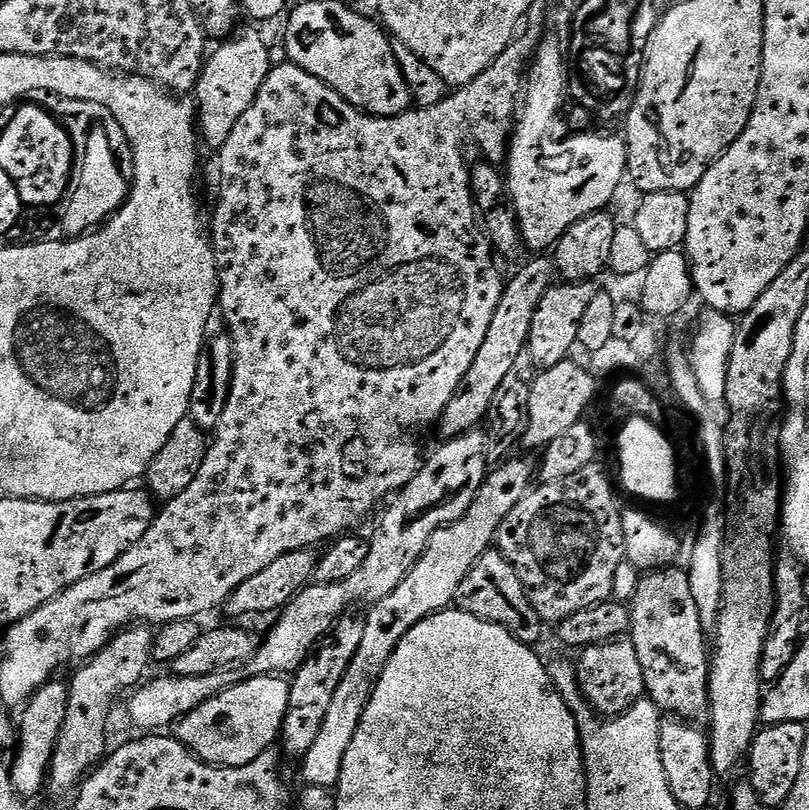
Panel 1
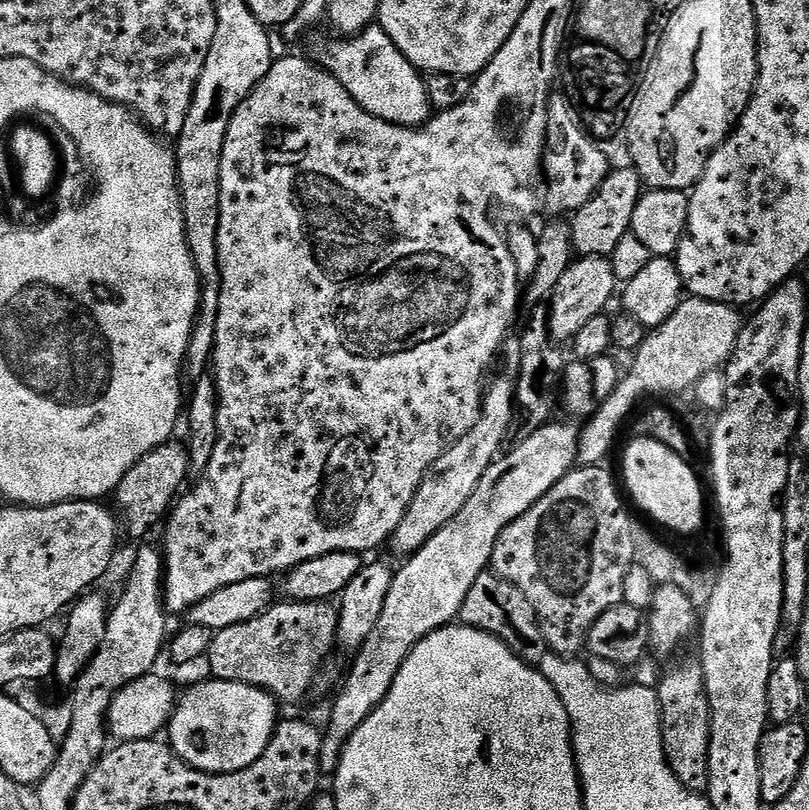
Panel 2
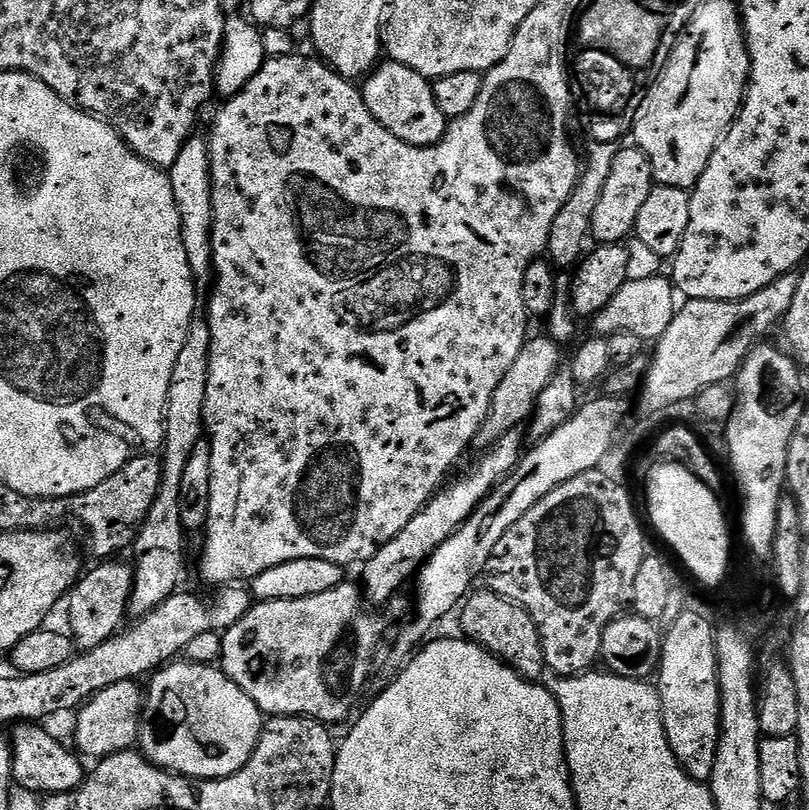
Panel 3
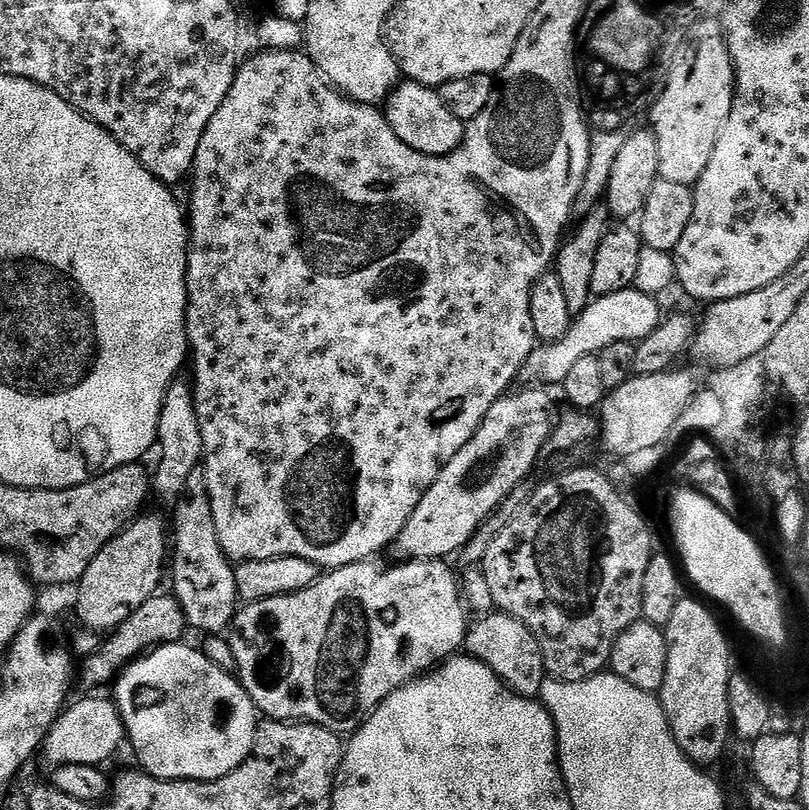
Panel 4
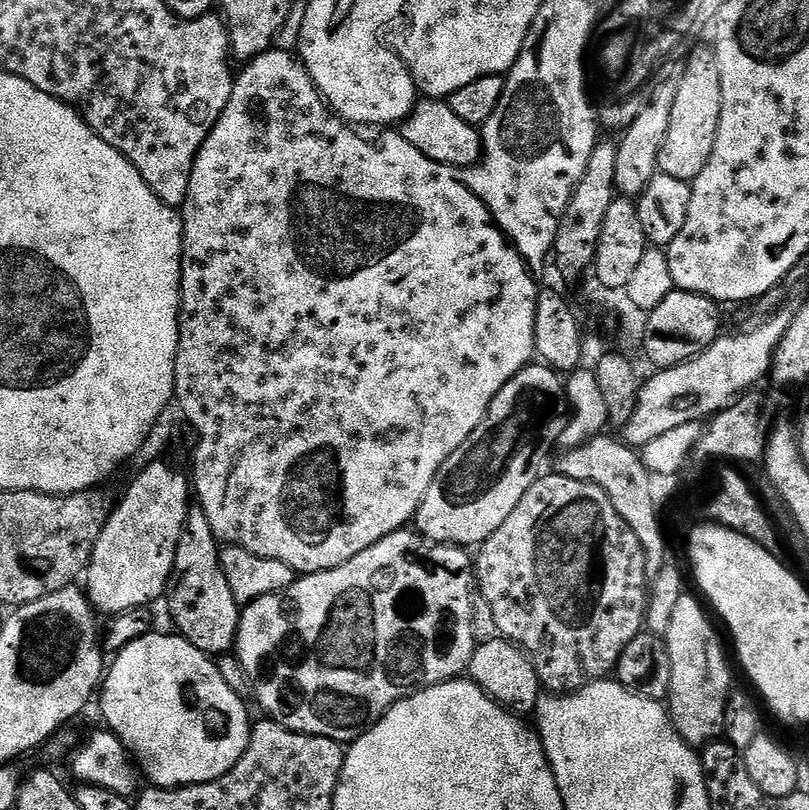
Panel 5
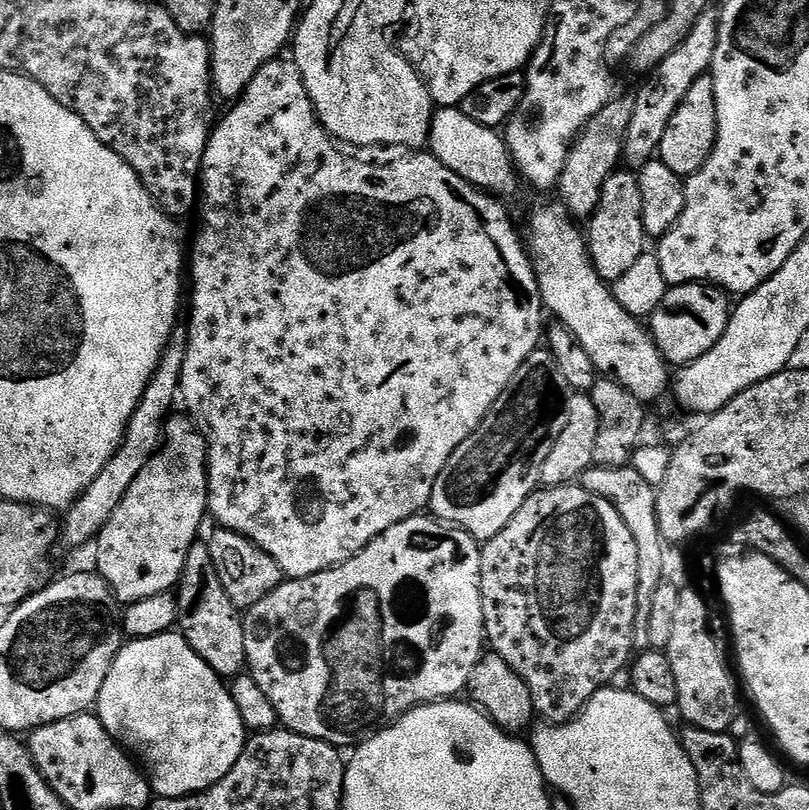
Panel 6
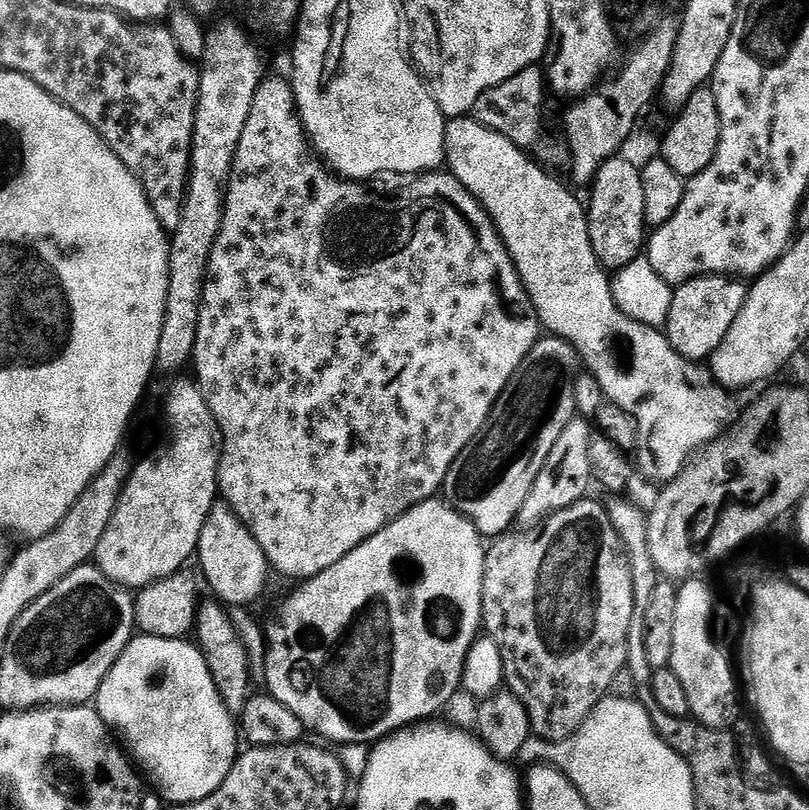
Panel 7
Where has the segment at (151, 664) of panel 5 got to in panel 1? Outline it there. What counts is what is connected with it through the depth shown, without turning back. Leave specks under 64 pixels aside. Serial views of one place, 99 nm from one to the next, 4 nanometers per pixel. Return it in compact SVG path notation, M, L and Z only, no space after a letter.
M254 676L235 684L222 694L210 698L210 702L202 702L189 716L175 725L174 735L181 740L200 760L208 764L217 764L219 768L237 768L254 762L263 752L269 751L272 744L281 739L284 730L284 719L290 706L289 681L280 676Z

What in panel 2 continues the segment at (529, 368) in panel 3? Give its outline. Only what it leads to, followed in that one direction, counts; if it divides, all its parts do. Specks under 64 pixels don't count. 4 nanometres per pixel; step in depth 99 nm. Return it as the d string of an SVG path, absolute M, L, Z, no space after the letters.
M511 375L500 376L493 384L491 381L487 385L480 406L480 420L474 422L474 430L458 442L449 444L442 458L434 462L432 471L422 478L390 541L390 548L400 558L414 555L423 544L430 542L430 538L434 538L434 534L438 534L438 530L442 530L442 526L446 526L446 522L454 518L454 514L458 514L458 510L462 510L462 506L466 506L466 502L470 502L470 494L474 494L478 482L482 482L482 474L486 474L488 467L501 455L504 439L511 428L514 428L514 380Z

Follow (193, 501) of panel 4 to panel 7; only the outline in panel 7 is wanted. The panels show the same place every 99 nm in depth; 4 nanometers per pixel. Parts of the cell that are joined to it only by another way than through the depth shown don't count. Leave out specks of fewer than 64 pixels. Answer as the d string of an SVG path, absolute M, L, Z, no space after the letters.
M215 598L205 599L196 610L194 643L206 658L206 666L214 678L214 686L229 712L239 714L246 706L252 688L252 676L248 673L248 652L236 633L236 624L228 617L229 609Z

